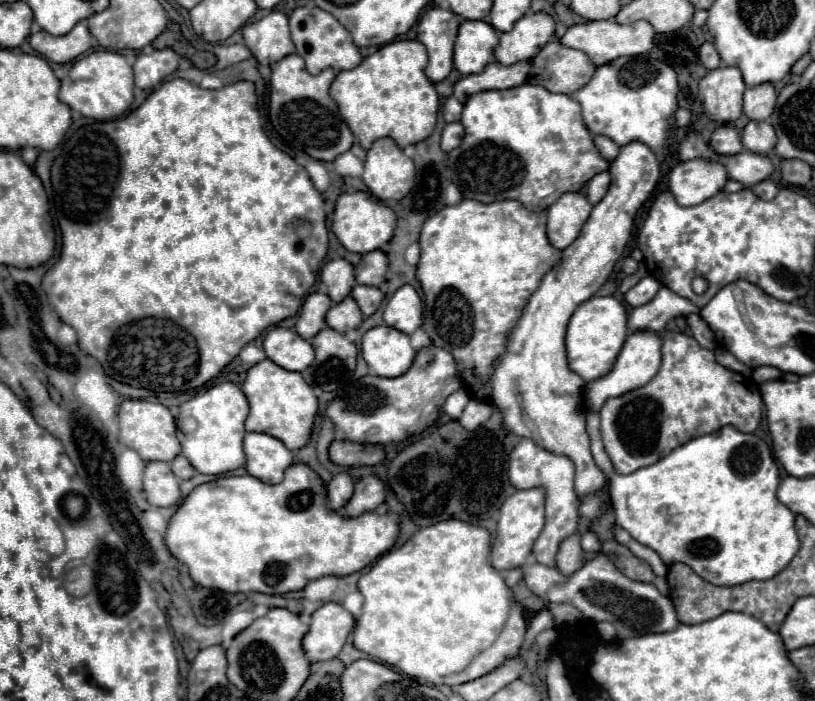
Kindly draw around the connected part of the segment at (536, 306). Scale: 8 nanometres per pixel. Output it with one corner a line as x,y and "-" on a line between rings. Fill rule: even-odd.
630,142
610,164
610,190
594,206
580,236
562,252
562,260
542,278
540,288
528,300
522,318
508,338
508,354
504,354
490,374
492,404
504,412
504,428
534,440
538,446
568,456
576,466
576,494
602,492
608,484
606,474
594,464
590,440
586,434
586,414
582,408
584,380
570,370
566,358
566,326
574,310
592,298
610,278
614,264
630,240
634,216
638,208
656,188
660,170
656,154
642,142

